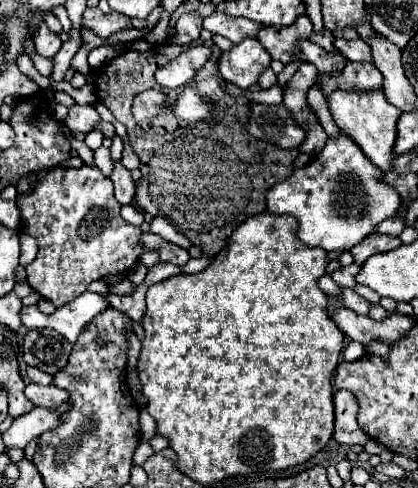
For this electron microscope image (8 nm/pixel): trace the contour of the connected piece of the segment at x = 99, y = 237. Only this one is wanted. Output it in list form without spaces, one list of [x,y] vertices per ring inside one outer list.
[[[84,164],[82,168],[34,170],[32,182],[36,182],[32,194],[20,194],[16,198],[16,204],[22,214],[22,230],[34,236],[40,248],[34,262],[26,266],[26,274],[28,284],[42,298],[50,300],[54,306],[64,306],[80,296],[90,282],[114,272],[130,270],[138,262],[138,256],[142,254],[138,244],[142,230],[120,218],[120,202],[116,202],[114,198],[112,180],[106,178],[96,166]]]

